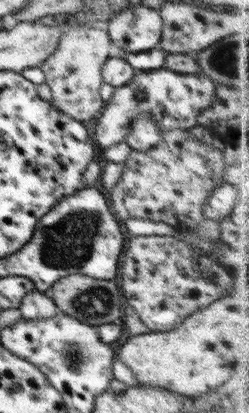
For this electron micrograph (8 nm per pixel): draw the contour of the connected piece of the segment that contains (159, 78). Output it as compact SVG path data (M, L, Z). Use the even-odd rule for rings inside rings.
M167 69L159 71L140 72L133 77L129 84L116 88L111 100L105 105L102 115L91 124L94 143L100 149L108 148L116 143L125 141L130 129L130 123L136 115L153 117L164 133L171 129L185 129L189 131L197 126L197 117L210 106L214 97L215 83L207 76L179 74ZM107 119L110 124L104 123Z

